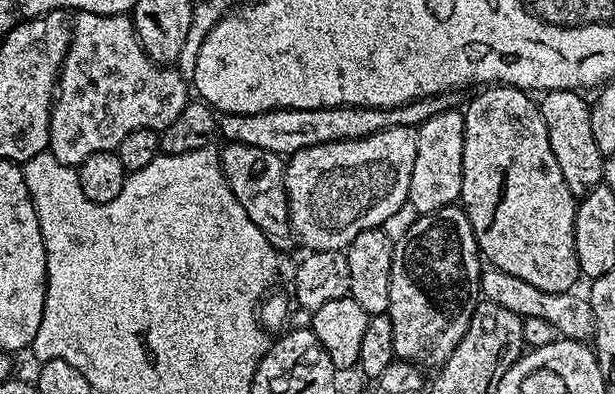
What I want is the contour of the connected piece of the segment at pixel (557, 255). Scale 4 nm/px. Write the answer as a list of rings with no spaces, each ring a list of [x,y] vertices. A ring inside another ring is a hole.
[[[493,85],[481,91],[463,109],[463,183],[459,198],[467,219],[471,219],[478,250],[492,268],[524,279],[531,287],[539,287],[539,291],[547,291],[550,295],[568,294],[581,273],[575,251],[578,198],[563,180],[563,171],[559,171],[559,159],[555,159],[555,151],[551,151],[540,104],[532,101],[526,90],[513,85]]]

